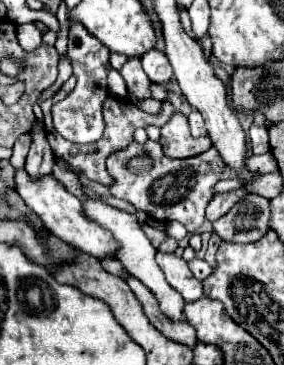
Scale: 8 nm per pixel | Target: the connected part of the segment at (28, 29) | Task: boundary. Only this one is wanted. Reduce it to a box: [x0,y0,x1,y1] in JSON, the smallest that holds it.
[17,24,41,52]

